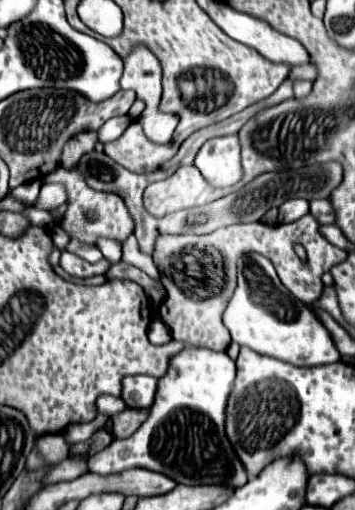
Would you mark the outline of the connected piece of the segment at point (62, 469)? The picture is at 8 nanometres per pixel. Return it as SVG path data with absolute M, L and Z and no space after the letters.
M70 457L66 458L46 474L43 480L43 484L47 486L48 484L55 484L62 481L74 480L88 472L87 462L74 460Z

